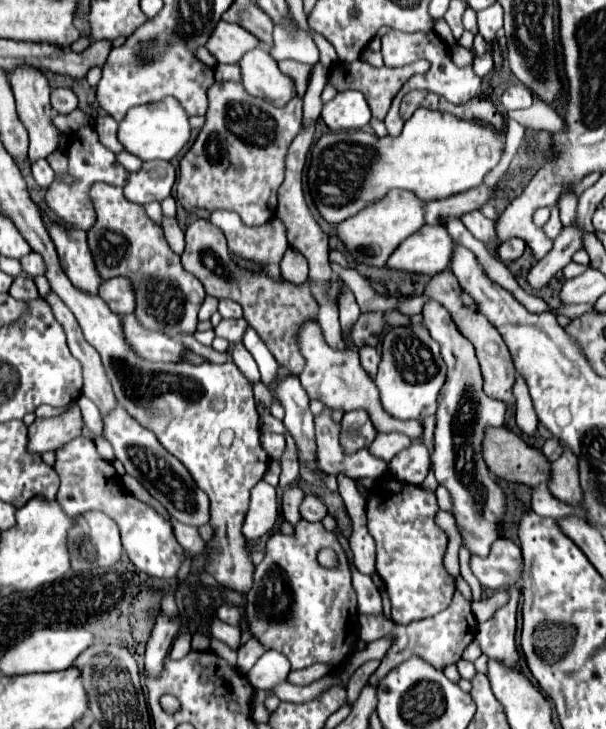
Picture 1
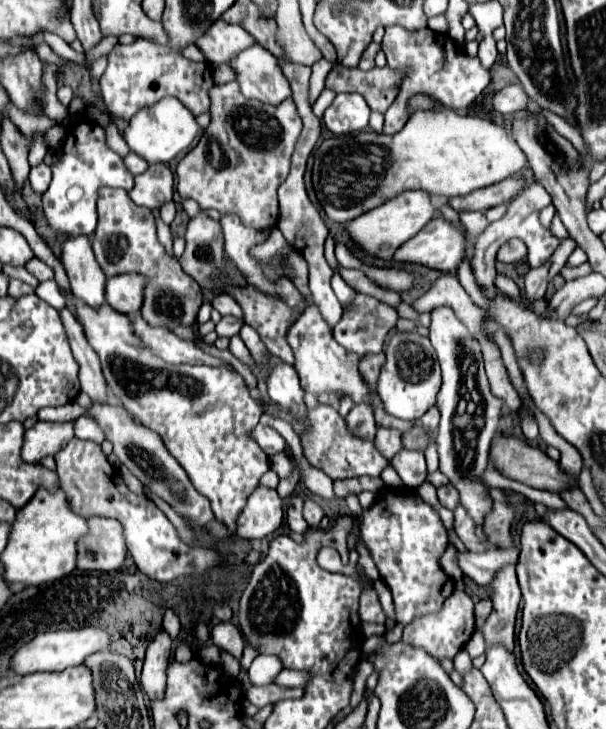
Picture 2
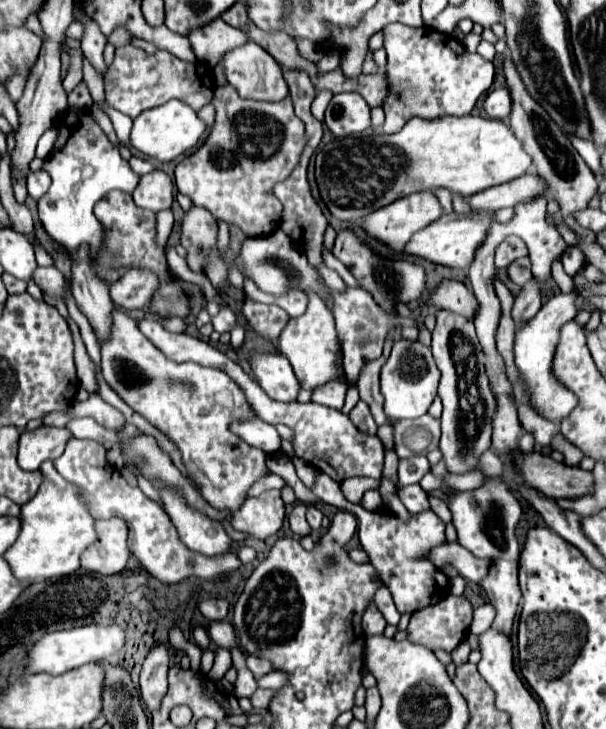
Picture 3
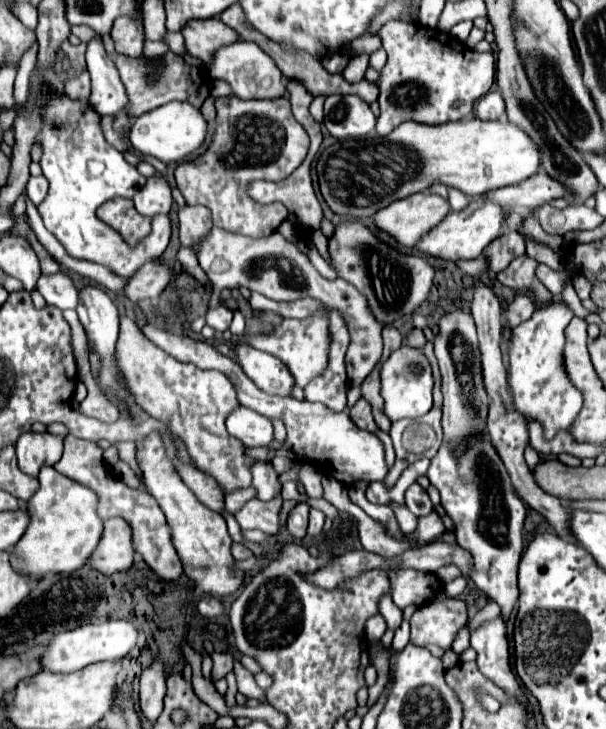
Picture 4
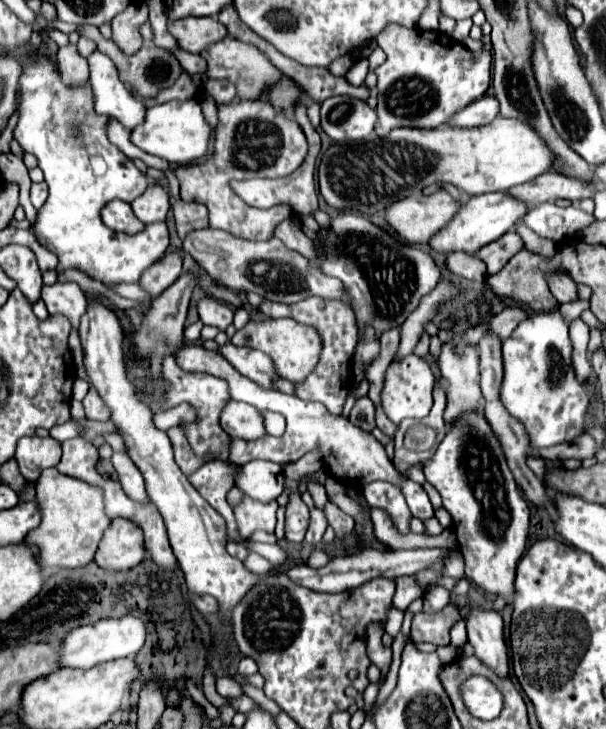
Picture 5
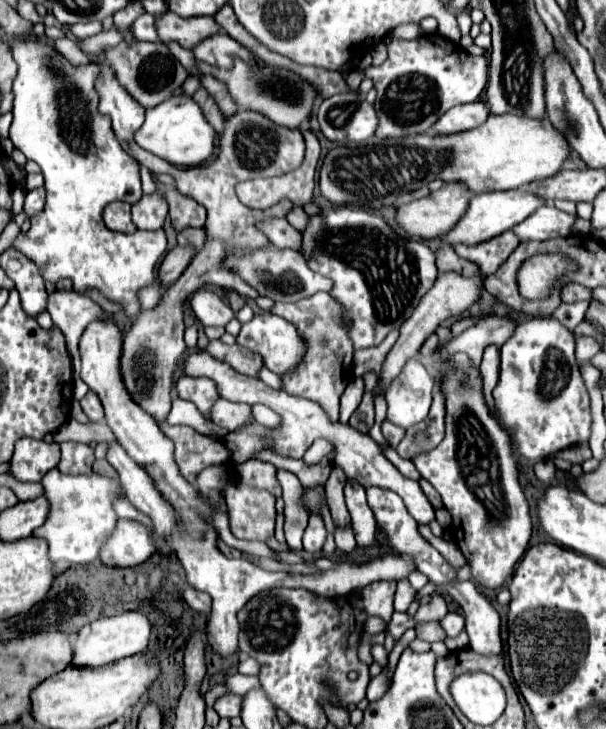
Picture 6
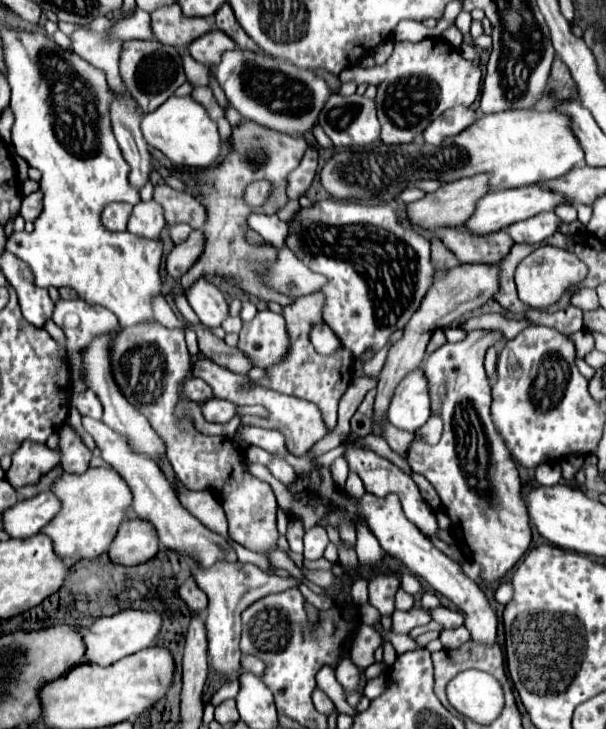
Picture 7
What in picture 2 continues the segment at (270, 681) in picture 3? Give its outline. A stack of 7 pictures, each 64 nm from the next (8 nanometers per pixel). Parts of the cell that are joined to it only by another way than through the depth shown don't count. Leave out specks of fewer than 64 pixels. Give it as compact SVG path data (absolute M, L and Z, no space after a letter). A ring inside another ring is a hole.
M282 670L276 678L276 684L288 686L288 688L302 688L310 682L310 672L298 672L298 670Z

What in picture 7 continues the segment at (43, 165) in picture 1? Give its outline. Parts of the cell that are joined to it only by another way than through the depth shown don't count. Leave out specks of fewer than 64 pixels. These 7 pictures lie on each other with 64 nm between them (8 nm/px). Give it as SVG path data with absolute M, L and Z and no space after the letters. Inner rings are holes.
M36 190L36 192L28 194L28 196L24 196L22 208L20 208L20 216L22 216L24 220L34 222L34 220L40 216L40 212L42 212L42 192Z

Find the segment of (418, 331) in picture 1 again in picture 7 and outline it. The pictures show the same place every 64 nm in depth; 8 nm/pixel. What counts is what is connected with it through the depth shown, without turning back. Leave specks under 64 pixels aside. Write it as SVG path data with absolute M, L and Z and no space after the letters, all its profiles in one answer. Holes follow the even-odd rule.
M422 368L408 372L402 378L388 408L388 422L396 428L414 432L430 416L430 394L426 384L426 374Z

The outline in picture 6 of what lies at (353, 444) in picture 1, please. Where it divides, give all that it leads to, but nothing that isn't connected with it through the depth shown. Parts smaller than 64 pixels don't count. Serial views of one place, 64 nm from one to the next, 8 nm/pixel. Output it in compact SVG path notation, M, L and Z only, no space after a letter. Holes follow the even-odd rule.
M366 392L362 396L360 406L356 408L356 412L350 418L350 426L368 434L368 430L374 426L374 400L372 400L372 392Z

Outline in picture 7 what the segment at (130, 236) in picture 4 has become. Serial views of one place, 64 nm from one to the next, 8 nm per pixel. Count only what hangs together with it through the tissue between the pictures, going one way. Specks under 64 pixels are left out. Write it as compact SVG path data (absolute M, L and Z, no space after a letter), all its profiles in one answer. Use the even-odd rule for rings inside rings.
M124 202L108 204L104 208L104 212L102 212L102 224L108 230L126 230L130 212L132 212L132 206L130 204L124 204Z

